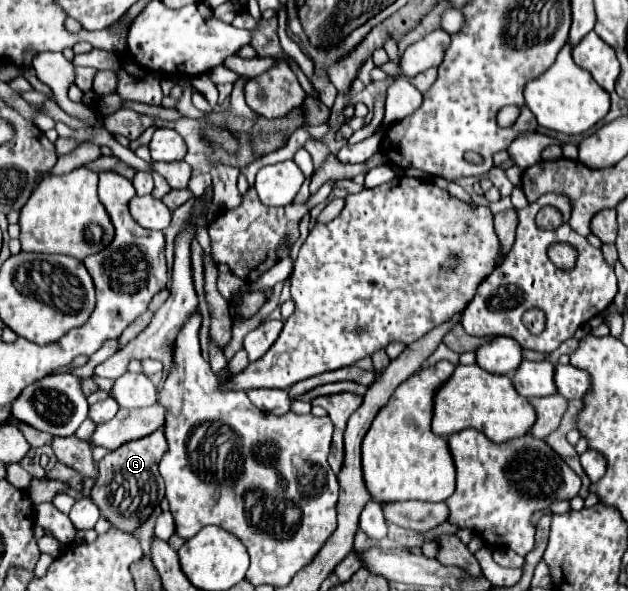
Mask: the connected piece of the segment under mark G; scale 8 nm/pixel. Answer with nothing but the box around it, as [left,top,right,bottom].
[91,429,167,535]

